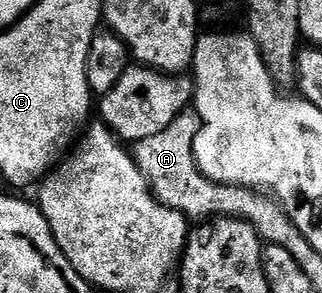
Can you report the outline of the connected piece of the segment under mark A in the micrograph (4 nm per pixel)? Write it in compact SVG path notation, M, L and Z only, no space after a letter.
M187 114L179 115L162 133L154 133L154 137L146 137L139 140L134 148L135 161L140 166L158 202L174 210L178 210L192 221L208 221L213 217L227 217L230 219L244 219L252 227L259 228L263 219L268 219L272 215L272 210L277 210L278 203L271 194L261 193L259 190L250 187L236 187L231 183L216 183L213 179L208 179L200 172L200 166L196 163L196 158L192 152L192 146L196 140L196 127L188 120Z

